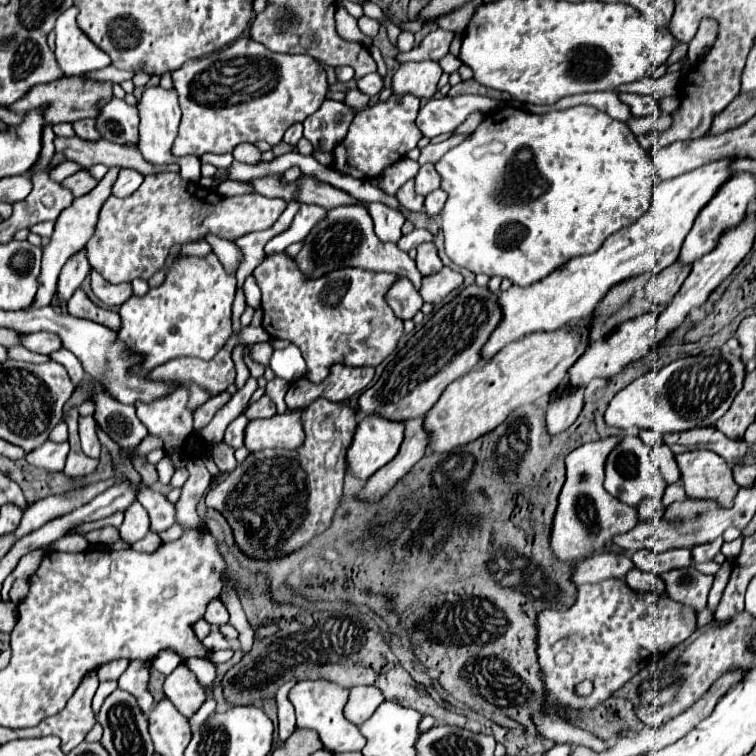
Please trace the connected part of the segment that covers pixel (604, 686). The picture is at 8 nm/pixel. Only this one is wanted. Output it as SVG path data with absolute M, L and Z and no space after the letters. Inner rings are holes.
M606 579L580 585L576 603L566 611L542 609L542 613L536 615L536 629L540 679L546 689L546 703L550 705L546 711L532 715L538 735L554 743L568 741L574 745L586 745L592 751L606 751L606 743L572 725L568 709L572 711L604 703L644 669L648 659L652 660L656 654L660 659L686 641L696 629L696 611L652 593L628 593L624 581ZM584 679L594 681L594 693L586 699L574 693L574 685ZM558 709L564 709L564 713Z

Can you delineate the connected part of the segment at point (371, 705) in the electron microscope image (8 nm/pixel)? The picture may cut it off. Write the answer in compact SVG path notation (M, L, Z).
M352 687L344 715L354 725L362 725L366 719L372 717L372 713L382 701L384 697L380 695L380 689L376 687Z

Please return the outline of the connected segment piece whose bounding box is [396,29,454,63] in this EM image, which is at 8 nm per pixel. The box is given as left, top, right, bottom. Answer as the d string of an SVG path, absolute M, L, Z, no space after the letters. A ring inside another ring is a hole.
M436 29L432 31L420 45L416 45L412 51L408 53L398 53L396 61L398 63L406 63L406 61L422 61L422 59L432 59L432 61L440 61L444 55L448 54L448 47L452 43L454 33L444 31L444 29ZM432 35L440 35L440 37L432 37Z

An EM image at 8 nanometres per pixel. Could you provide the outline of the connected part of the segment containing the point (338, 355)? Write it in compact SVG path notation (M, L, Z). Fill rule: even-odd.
M276 253L254 269L254 277L262 291L262 327L272 339L290 339L300 347L310 381L322 381L332 363L376 367L396 349L396 343L404 335L404 321L384 301L386 289L396 279L392 273L344 267L310 279L296 269L294 257Z

